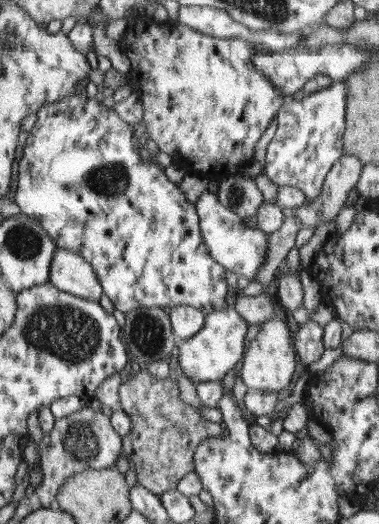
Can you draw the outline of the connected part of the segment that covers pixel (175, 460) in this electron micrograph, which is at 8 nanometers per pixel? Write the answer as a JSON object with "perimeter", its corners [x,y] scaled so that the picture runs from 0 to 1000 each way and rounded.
{"perimeter":[[[356,698],[332,714],[317,742],[319,782],[351,803],[346,821],[325,834],[325,863],[354,885],[361,920],[396,941],[422,948],[441,937],[467,933],[470,916],[512,897],[512,863],[525,845],[583,826],[580,811],[549,803],[528,790],[483,790],[483,777],[462,771],[446,752],[467,748],[467,727],[404,721],[385,698]]]}

